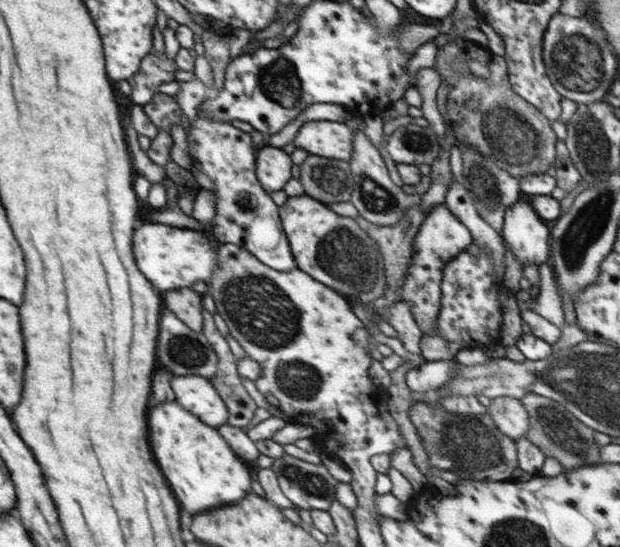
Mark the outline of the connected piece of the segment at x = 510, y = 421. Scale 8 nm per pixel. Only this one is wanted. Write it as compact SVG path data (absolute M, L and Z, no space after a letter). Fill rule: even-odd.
M508 396L498 397L487 407L487 413L492 417L494 426L504 435L511 437L514 441L518 438L526 438L530 421L521 400Z

